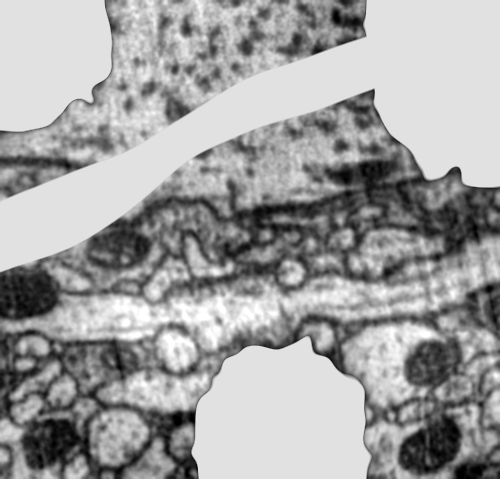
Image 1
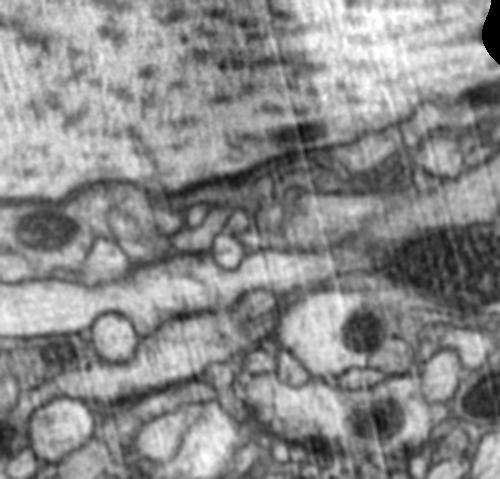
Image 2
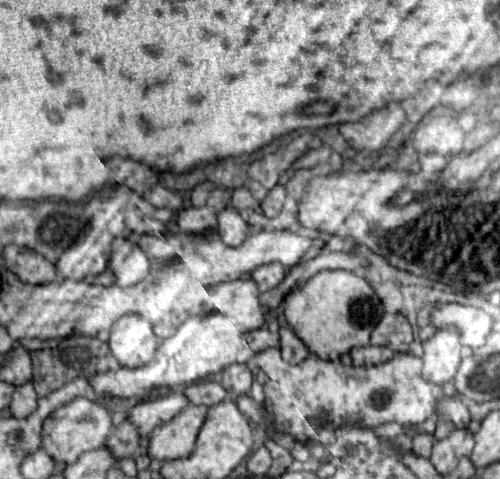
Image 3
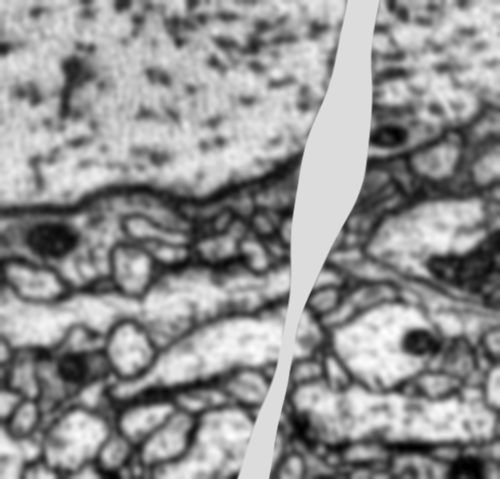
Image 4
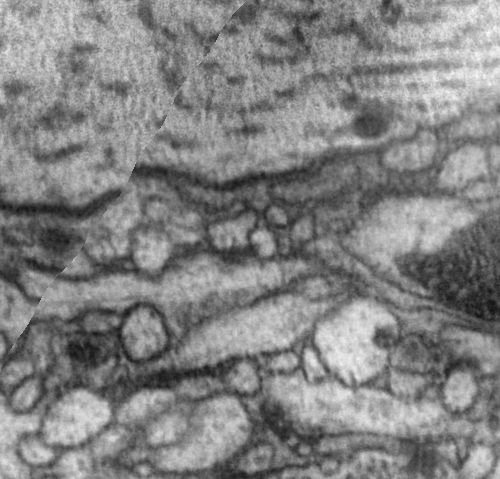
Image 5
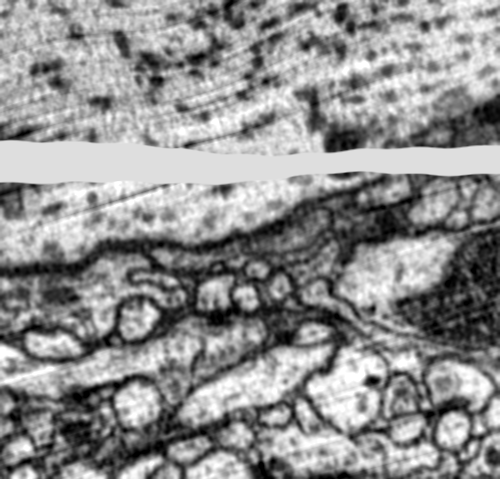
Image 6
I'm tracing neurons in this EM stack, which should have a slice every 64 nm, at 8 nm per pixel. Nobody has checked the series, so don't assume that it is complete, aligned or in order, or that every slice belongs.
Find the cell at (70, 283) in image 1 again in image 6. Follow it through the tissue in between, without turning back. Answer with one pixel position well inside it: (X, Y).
(57, 344)

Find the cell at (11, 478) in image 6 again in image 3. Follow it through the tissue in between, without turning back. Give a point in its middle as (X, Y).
(25, 401)

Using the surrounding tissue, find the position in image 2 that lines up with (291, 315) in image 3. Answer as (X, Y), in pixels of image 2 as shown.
(288, 337)

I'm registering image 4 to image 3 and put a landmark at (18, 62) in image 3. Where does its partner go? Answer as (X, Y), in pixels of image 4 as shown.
(29, 77)

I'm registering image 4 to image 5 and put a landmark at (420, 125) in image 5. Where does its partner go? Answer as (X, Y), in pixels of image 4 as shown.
(443, 130)

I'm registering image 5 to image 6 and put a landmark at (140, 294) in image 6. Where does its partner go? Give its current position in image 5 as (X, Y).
(159, 223)

